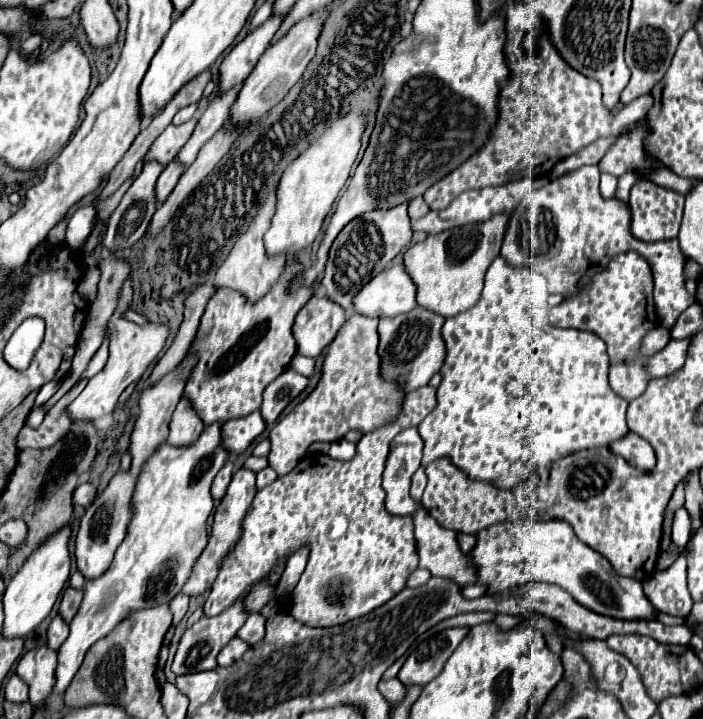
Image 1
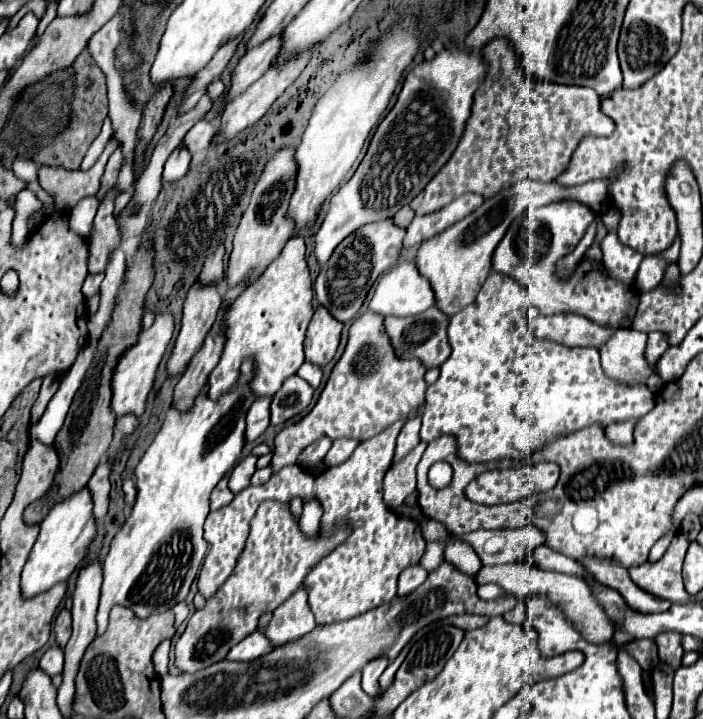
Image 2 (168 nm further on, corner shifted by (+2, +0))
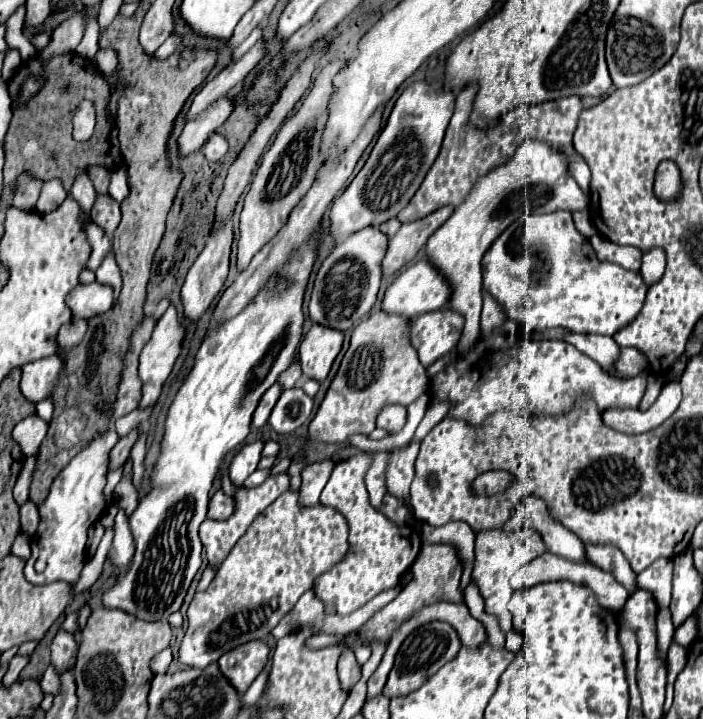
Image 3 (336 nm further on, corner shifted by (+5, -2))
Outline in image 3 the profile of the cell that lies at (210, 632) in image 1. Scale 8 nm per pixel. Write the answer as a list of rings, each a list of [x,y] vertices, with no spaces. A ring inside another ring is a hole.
[[[286,491],[272,505],[268,505],[248,527],[248,531],[238,539],[232,547],[226,561],[216,571],[210,587],[204,593],[196,593],[188,607],[188,629],[180,645],[180,661],[188,667],[204,669],[212,661],[218,661],[228,649],[236,645],[266,639],[276,623],[294,607],[296,599],[304,591],[308,591],[318,575],[322,575],[328,567],[338,563],[348,551],[348,521],[342,513],[332,507],[316,505],[316,507],[300,507],[298,493]]]

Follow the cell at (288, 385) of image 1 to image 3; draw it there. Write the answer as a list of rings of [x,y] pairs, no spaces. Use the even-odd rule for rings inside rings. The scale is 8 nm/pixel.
[[[292,387],[288,391],[282,391],[268,423],[276,433],[292,433],[310,417],[310,411],[312,399],[300,387]]]

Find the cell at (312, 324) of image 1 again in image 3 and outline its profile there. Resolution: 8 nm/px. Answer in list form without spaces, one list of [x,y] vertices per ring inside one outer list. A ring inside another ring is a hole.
[[[314,323],[298,347],[304,375],[316,381],[324,381],[342,349],[342,341],[344,335],[340,331]]]

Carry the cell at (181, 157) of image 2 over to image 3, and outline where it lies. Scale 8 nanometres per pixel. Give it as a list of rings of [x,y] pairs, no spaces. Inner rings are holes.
[[[218,99],[216,103],[212,103],[212,107],[208,107],[208,111],[204,111],[204,115],[198,115],[196,119],[188,121],[182,135],[178,137],[178,155],[186,157],[194,151],[198,151],[204,141],[208,139],[210,133],[214,133],[232,113],[232,99]]]

